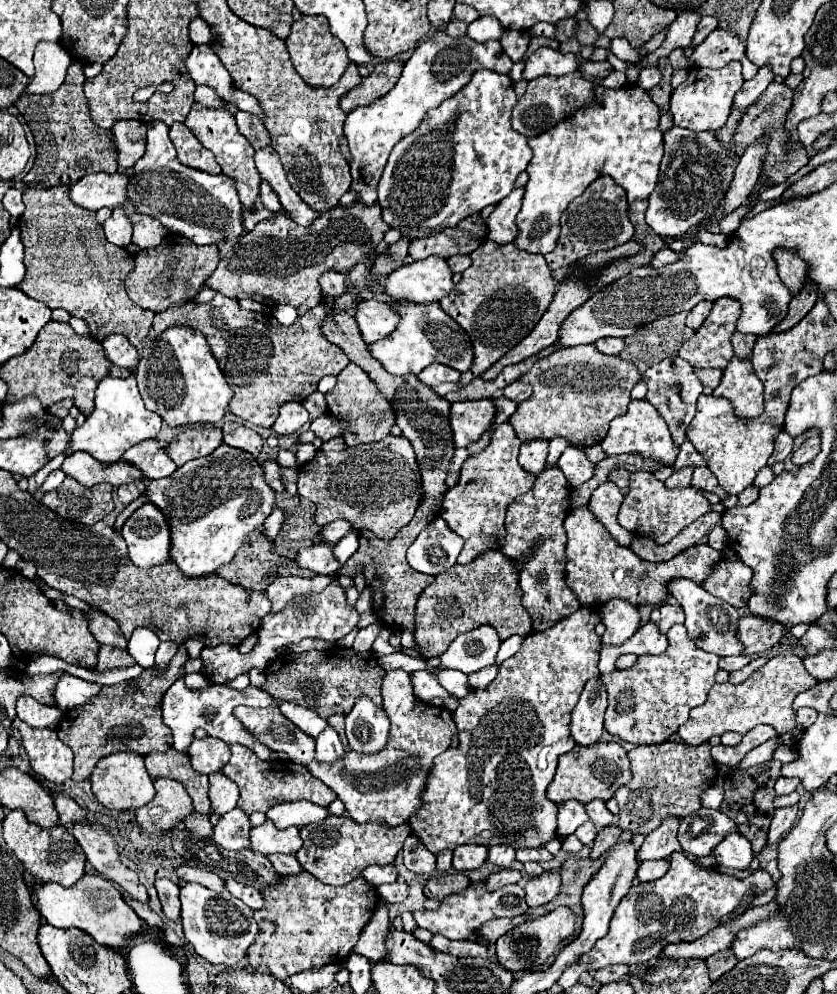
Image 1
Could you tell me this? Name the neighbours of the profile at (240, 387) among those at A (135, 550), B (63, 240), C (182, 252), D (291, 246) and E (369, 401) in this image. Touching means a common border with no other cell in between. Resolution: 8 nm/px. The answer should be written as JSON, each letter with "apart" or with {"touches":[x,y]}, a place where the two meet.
{"A":"apart","B":{"touches":[152,323]},"C":{"touches":[173,304]},"D":{"touches":[227,296]},"E":{"touches":[342,369]}}

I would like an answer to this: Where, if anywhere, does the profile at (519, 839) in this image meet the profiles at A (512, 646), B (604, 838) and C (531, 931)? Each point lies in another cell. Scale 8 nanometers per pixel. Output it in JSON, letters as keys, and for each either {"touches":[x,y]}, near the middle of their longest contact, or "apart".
{"A":{"touches":[514,653]},"B":"apart","C":"apart"}

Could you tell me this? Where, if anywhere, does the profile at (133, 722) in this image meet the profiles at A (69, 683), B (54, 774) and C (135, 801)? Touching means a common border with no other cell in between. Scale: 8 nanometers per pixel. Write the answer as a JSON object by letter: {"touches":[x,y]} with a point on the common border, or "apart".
{"A":{"touches":[83,702]},"B":{"touches":[66,746]},"C":{"touches":[114,752]}}

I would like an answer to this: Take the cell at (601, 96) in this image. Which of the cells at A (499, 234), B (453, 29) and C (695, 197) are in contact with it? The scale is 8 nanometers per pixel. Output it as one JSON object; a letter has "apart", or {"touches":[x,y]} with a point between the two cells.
{"A":{"touches":[517,214]},"B":"apart","C":{"touches":[659,167]}}

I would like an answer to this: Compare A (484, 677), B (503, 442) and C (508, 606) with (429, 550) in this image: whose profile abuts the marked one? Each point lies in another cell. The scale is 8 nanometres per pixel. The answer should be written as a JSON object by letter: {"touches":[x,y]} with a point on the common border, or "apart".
{"A":"apart","B":{"touches":[456,534]},"C":{"touches":[445,570]}}

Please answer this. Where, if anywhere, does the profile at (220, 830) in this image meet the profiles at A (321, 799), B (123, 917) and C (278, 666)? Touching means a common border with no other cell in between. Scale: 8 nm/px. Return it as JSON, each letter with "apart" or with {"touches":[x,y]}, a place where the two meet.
{"A":{"touches":[242,810]},"B":"apart","C":"apart"}

